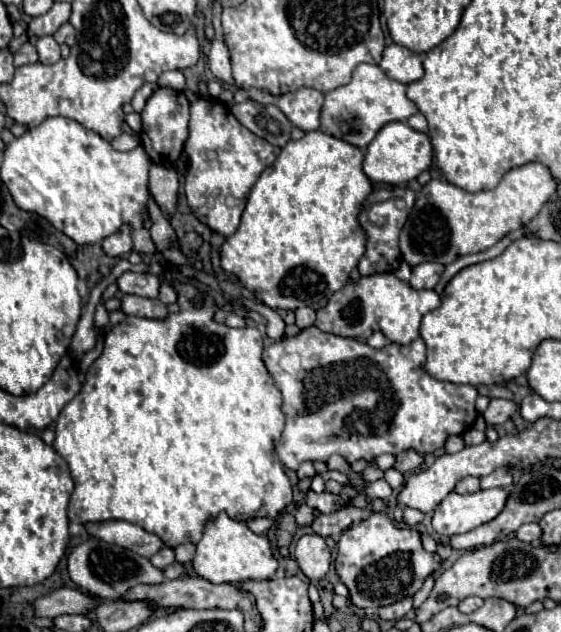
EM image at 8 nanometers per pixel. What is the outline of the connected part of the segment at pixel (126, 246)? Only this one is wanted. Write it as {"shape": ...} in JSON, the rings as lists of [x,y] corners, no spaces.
{"shape":[[[123,226],[119,232],[107,236],[107,238],[103,240],[103,250],[105,250],[107,256],[113,256],[113,258],[127,256],[127,254],[133,250],[129,226]]]}

